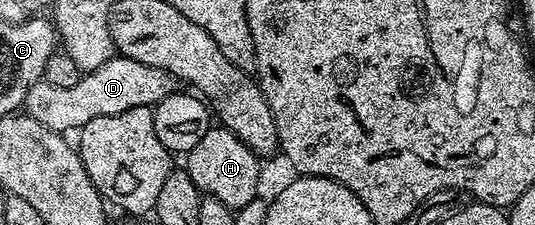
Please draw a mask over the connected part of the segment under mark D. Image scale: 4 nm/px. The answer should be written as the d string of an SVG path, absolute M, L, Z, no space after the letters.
M113 56L94 71L81 75L74 87L53 86L40 81L27 91L23 109L25 113L42 122L42 126L61 134L79 131L93 118L118 114L134 108L153 107L162 98L177 89L176 78L164 68L146 66L121 56Z

